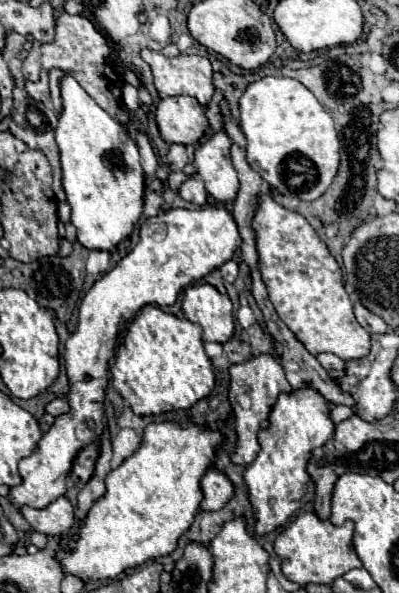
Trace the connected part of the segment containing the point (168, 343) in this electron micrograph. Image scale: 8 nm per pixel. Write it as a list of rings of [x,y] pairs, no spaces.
[[[146,305],[128,327],[116,361],[110,369],[114,389],[128,401],[136,415],[158,415],[166,411],[190,409],[214,389],[212,361],[204,351],[202,327]]]

